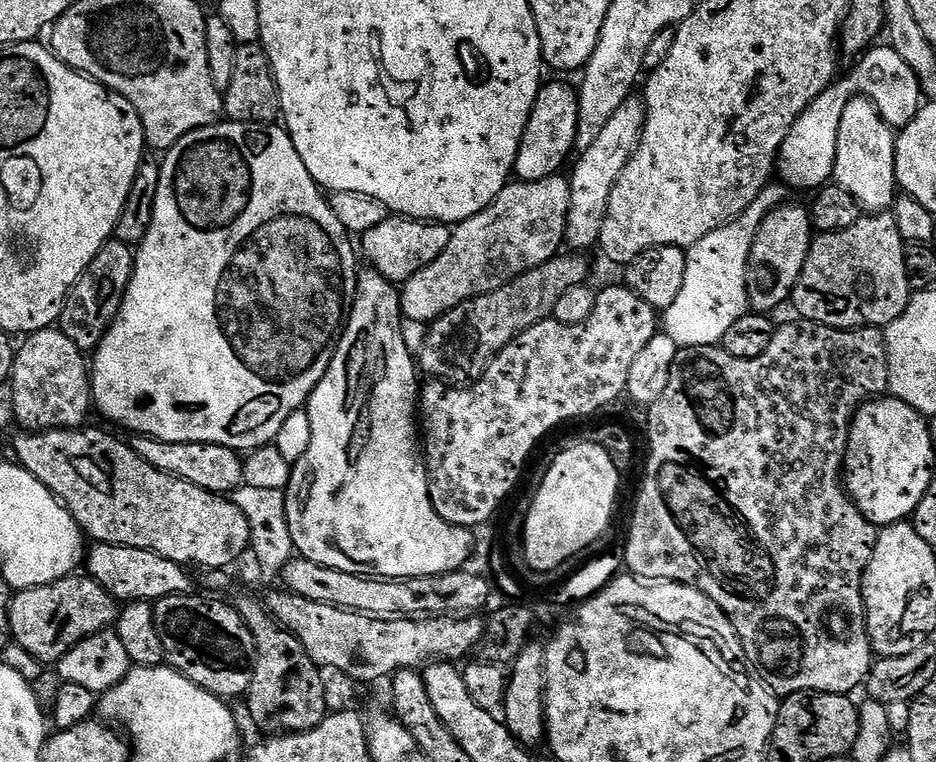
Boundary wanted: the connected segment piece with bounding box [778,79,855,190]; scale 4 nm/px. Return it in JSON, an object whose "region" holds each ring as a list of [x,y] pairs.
{"region":[[[851,79],[839,80],[829,84],[823,92],[819,92],[813,100],[808,101],[807,108],[793,119],[791,128],[780,143],[778,174],[780,170],[781,178],[792,188],[819,190],[833,179],[836,135],[842,120],[842,110],[855,93],[855,83]]]}

